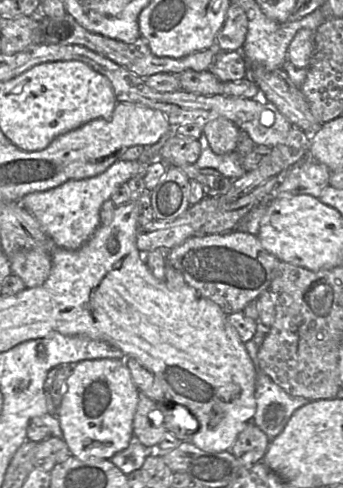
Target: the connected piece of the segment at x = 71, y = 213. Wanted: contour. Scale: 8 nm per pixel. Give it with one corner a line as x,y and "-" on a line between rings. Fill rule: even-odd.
171,127
156,143
144,146
144,151
138,160
118,159
104,172
96,176
78,180
71,179
47,191
29,193
20,200
20,204
36,218
56,246
76,250
88,241
101,225
101,205
110,199
116,188
132,177
135,169
141,163
158,159
160,149
173,135
175,135
175,128

